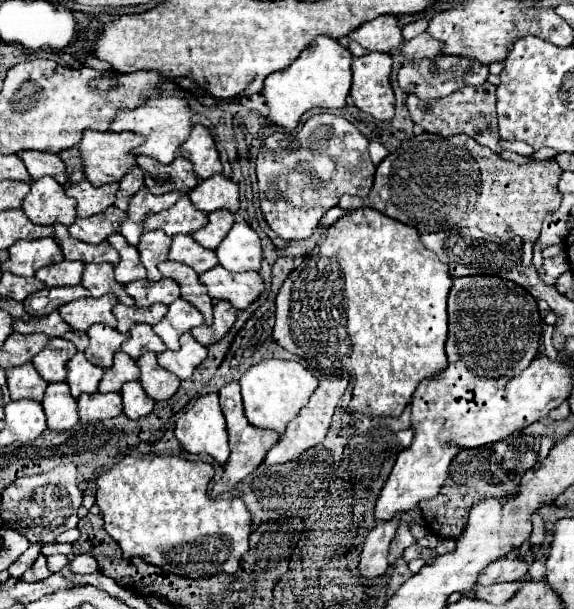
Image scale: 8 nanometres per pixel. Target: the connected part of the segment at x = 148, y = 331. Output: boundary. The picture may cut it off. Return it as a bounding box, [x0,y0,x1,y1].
[122,324,166,360]

